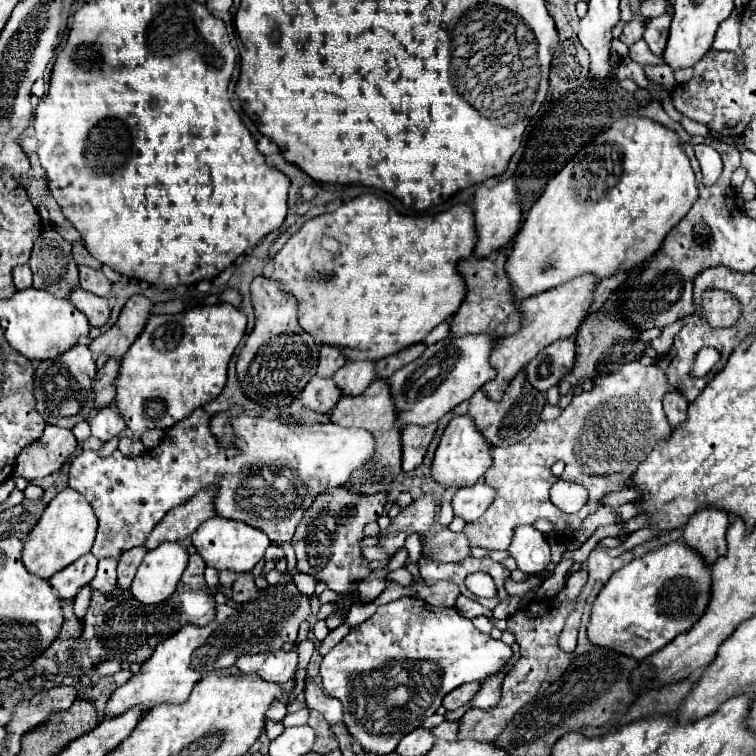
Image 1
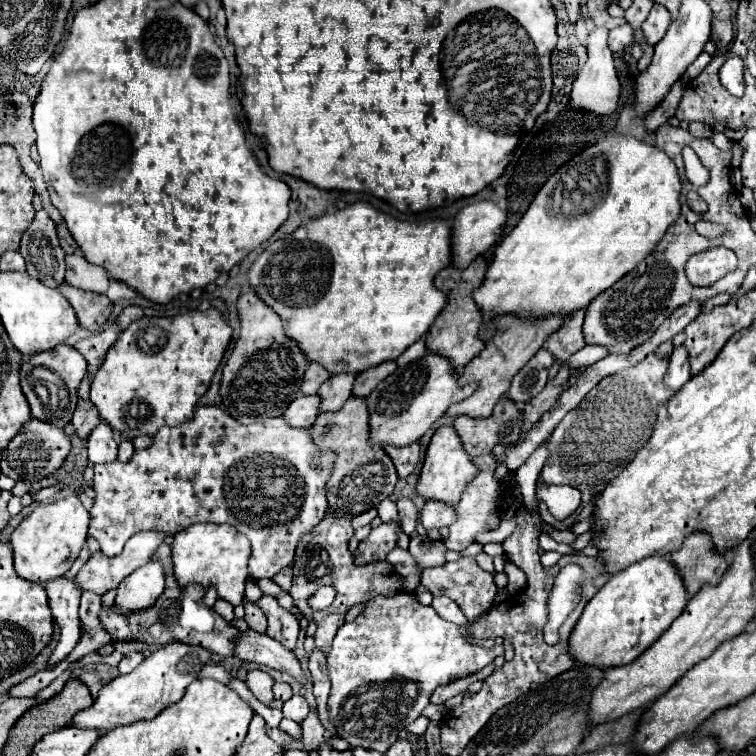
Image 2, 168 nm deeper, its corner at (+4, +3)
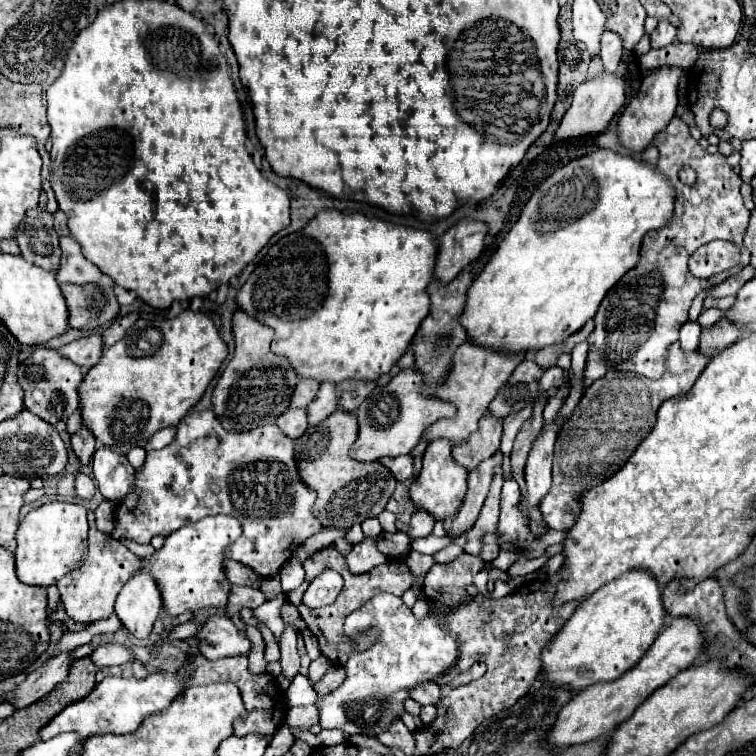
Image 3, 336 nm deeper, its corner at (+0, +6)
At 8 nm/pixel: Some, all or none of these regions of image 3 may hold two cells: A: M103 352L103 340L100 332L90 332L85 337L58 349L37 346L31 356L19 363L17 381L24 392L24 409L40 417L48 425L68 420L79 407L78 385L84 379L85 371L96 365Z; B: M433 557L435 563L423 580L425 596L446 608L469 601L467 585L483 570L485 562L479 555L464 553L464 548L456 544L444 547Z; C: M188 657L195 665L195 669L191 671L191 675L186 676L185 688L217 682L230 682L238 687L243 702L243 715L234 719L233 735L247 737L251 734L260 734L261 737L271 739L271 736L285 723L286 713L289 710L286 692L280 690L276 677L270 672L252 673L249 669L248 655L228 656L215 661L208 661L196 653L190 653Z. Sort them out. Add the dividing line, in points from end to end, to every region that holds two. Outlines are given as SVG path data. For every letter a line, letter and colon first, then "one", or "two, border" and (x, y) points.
A: two, border (57, 349), (56, 351), (61, 356), (85, 370)
B: two, border (463, 553), (460, 553), (450, 561), (435, 563)
C: one

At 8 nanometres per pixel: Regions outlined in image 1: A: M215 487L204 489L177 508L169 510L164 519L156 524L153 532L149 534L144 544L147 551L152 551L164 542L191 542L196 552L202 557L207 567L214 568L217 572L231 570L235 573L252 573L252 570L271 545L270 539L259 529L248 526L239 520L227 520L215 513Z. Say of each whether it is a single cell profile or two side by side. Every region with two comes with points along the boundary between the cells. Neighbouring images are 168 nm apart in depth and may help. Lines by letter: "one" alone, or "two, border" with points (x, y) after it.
A: two, border (216, 515), (206, 519), (188, 537), (189, 539)

